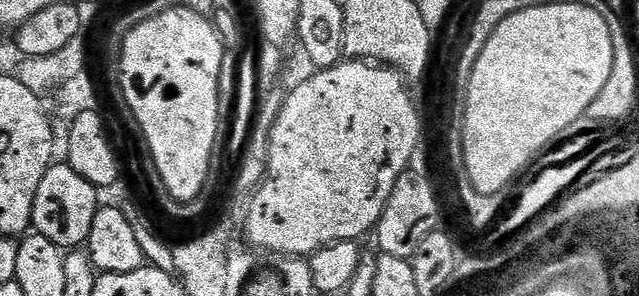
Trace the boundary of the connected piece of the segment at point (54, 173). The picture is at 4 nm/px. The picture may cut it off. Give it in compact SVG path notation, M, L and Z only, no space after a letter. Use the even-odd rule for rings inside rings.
M67 162L53 163L51 168L42 174L42 182L38 182L38 194L34 194L34 210L32 211L31 231L42 238L50 238L54 246L61 250L76 250L87 245L90 238L90 226L94 226L96 213L102 207L101 193L78 170L74 170Z

